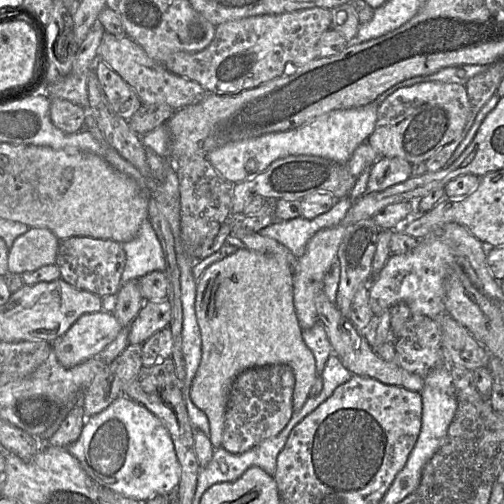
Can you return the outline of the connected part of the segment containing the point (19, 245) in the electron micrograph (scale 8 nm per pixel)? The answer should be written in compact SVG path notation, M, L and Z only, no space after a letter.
M30 228L9 249L8 273L23 274L56 263L59 243L49 229Z

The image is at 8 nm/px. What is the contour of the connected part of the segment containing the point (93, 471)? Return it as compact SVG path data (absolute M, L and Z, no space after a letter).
M124 395L115 399L102 412L86 418L79 438L67 450L100 485L106 485L114 492L142 503L153 496L166 496L177 490L181 479L181 466L167 428L145 406Z

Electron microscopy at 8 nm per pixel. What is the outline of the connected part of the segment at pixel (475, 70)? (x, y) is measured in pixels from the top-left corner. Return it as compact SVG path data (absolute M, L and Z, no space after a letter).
M460 65L454 67L446 67L438 72L430 75L420 75L403 80L388 90L383 92L374 101L377 105L380 105L388 96L402 87L408 87L420 82L442 82L442 83L456 83L466 85L467 81L477 74L480 74L486 70L489 65Z

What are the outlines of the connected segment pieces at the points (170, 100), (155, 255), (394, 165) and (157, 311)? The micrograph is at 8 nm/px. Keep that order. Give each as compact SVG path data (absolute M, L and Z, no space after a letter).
M105 32L98 48L98 60L104 61L117 72L136 92L143 104L166 104L173 110L199 103L208 94L199 83L169 71L163 64L152 59L134 40L116 37Z
M149 218L141 224L136 237L123 243L122 248L126 253L122 284L138 280L153 271L166 270L165 253Z
M379 157L370 168L367 192L378 192L411 177L412 164L400 158Z
M168 299L145 301L137 316L129 324L129 344L142 345L154 333L169 327L170 321L171 304Z

